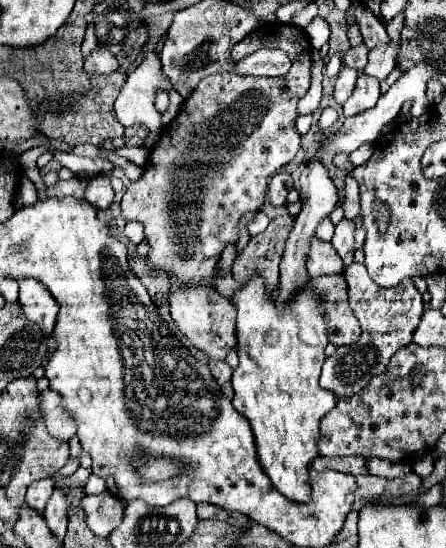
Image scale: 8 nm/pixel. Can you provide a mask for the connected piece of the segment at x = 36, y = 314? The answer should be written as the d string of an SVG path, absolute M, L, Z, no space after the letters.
M21 278L19 280L19 302L23 314L33 320L33 324L41 326L47 336L55 328L55 318L59 312L59 304L47 292L45 284L39 284L35 278Z

